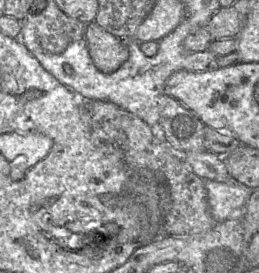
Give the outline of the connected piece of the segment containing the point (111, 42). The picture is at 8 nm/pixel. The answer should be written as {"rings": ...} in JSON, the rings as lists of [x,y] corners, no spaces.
{"rings":[[[95,21],[86,24],[84,38],[94,65],[102,73],[114,73],[129,57],[127,41],[106,31]]]}

